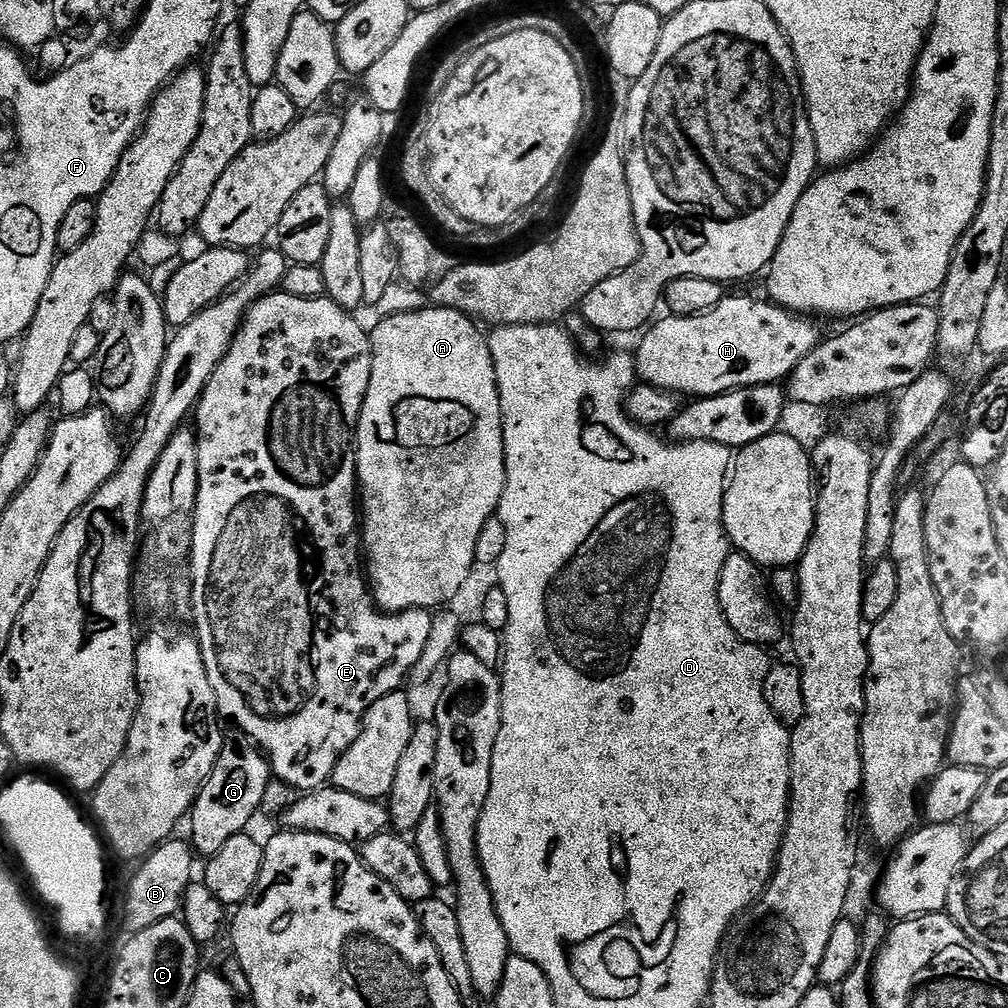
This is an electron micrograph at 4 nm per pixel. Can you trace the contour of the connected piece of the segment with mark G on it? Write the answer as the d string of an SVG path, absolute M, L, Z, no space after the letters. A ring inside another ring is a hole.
M247 734L235 735L229 735L225 739L210 778L192 803L190 843L204 858L218 854L218 850L222 850L230 838L241 835L247 829L244 827L258 816L262 794L266 794L266 786L273 779L272 766L268 763L267 756L252 743L252 737Z

